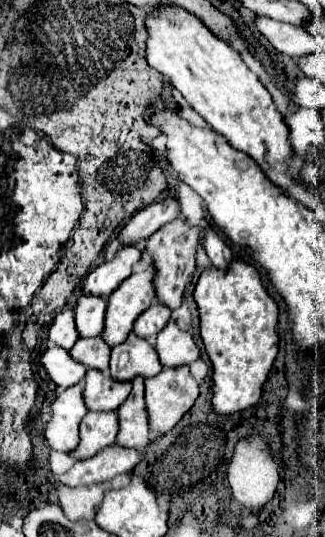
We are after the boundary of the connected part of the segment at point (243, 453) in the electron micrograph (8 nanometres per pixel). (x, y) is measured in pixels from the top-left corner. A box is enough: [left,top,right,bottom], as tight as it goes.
[228,437,278,511]

